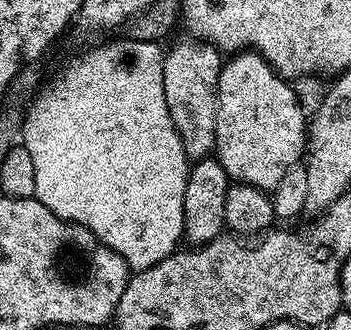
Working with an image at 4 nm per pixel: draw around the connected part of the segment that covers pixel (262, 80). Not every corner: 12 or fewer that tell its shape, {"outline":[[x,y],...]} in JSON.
{"outline":[[260,53],[218,80],[214,153],[272,191],[303,160],[308,117]]}

